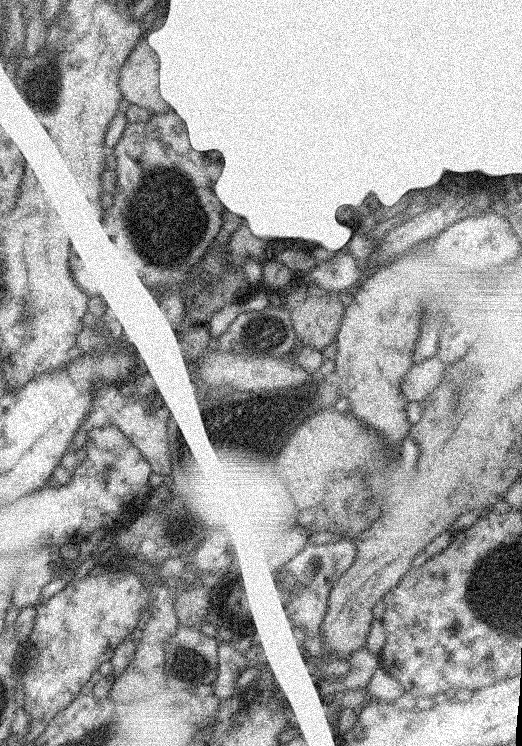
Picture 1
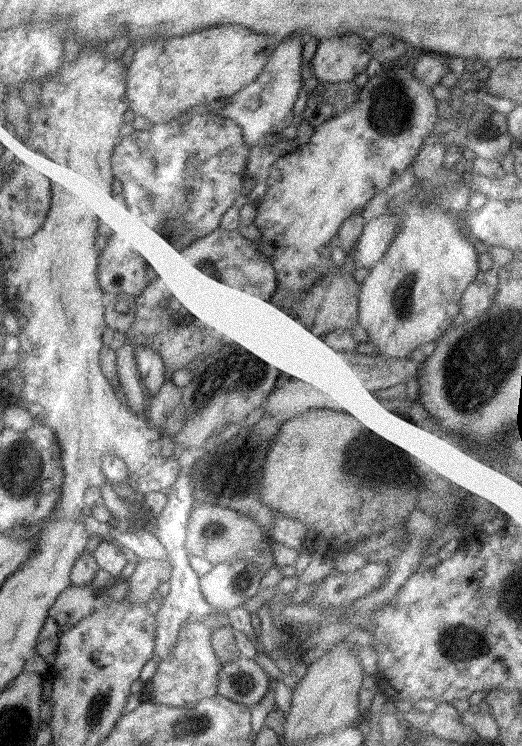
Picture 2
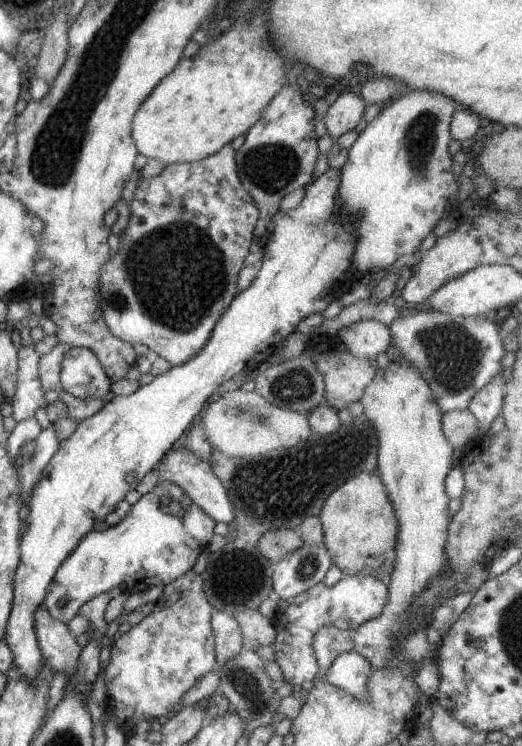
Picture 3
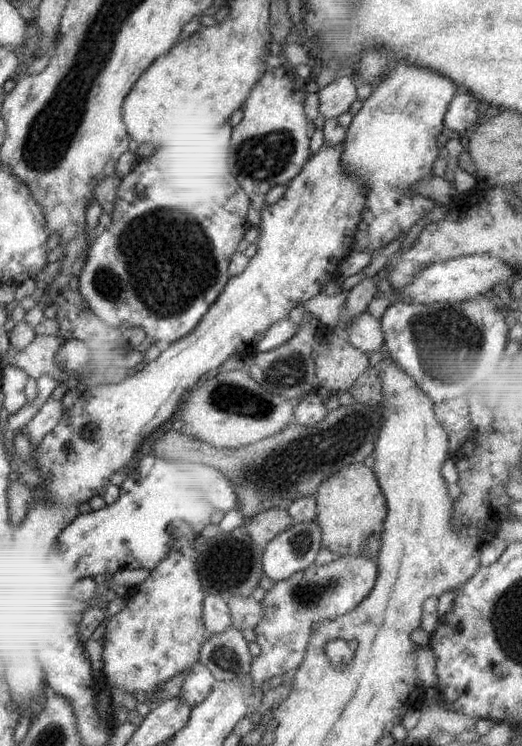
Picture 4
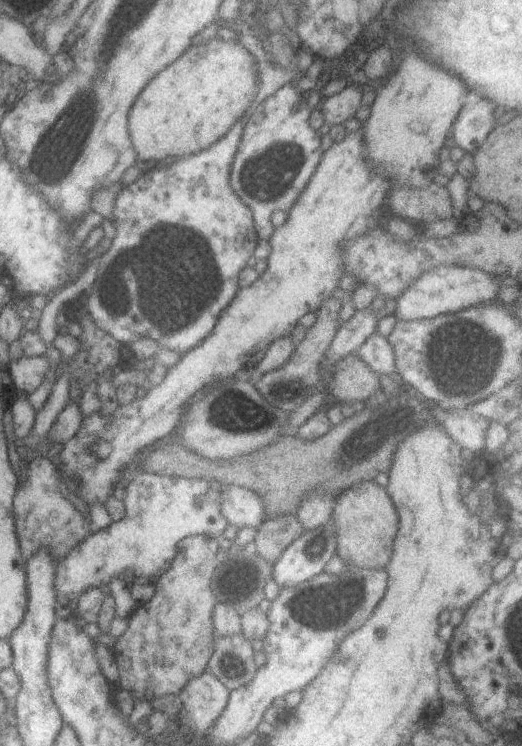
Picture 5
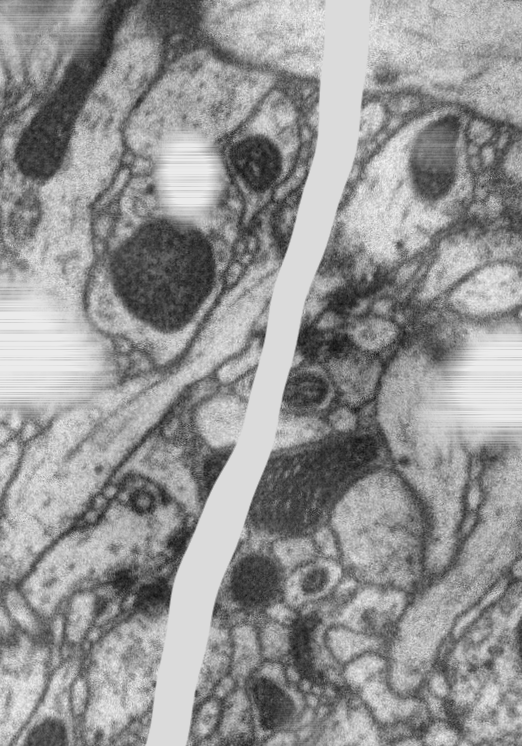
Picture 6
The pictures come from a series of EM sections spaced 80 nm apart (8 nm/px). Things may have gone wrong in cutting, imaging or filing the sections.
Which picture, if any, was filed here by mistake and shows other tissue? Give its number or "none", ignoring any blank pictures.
none

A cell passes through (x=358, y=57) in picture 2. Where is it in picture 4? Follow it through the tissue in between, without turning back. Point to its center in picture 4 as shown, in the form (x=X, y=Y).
(x=335, y=101)

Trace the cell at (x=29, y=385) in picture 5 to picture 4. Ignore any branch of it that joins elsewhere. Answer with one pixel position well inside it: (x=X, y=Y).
(x=64, y=127)

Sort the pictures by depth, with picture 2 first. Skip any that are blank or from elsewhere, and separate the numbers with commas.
2, 1, 6, 3, 4, 5

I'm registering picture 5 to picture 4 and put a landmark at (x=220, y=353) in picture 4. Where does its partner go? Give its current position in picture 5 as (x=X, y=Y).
(x=229, y=367)

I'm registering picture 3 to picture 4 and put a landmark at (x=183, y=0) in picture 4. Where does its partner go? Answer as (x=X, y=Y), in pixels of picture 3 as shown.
(x=189, y=14)

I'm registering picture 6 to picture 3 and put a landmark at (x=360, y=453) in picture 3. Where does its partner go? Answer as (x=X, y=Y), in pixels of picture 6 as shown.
(x=375, y=456)

